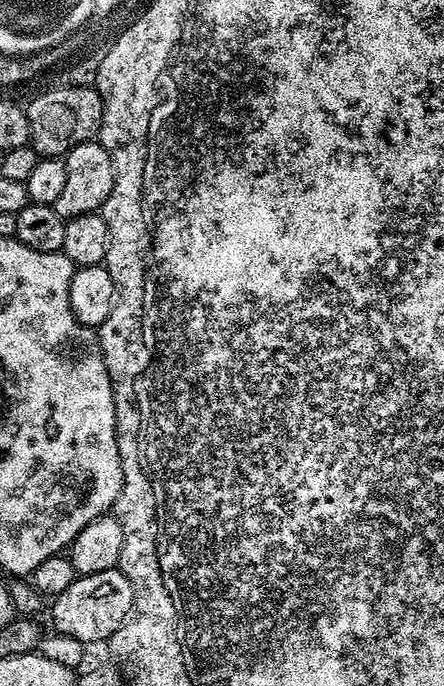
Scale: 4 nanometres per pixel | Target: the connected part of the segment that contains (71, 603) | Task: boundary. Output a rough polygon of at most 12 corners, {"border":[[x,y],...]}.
{"border":[[119,567],[76,580],[51,601],[53,629],[86,646],[132,615]]}

